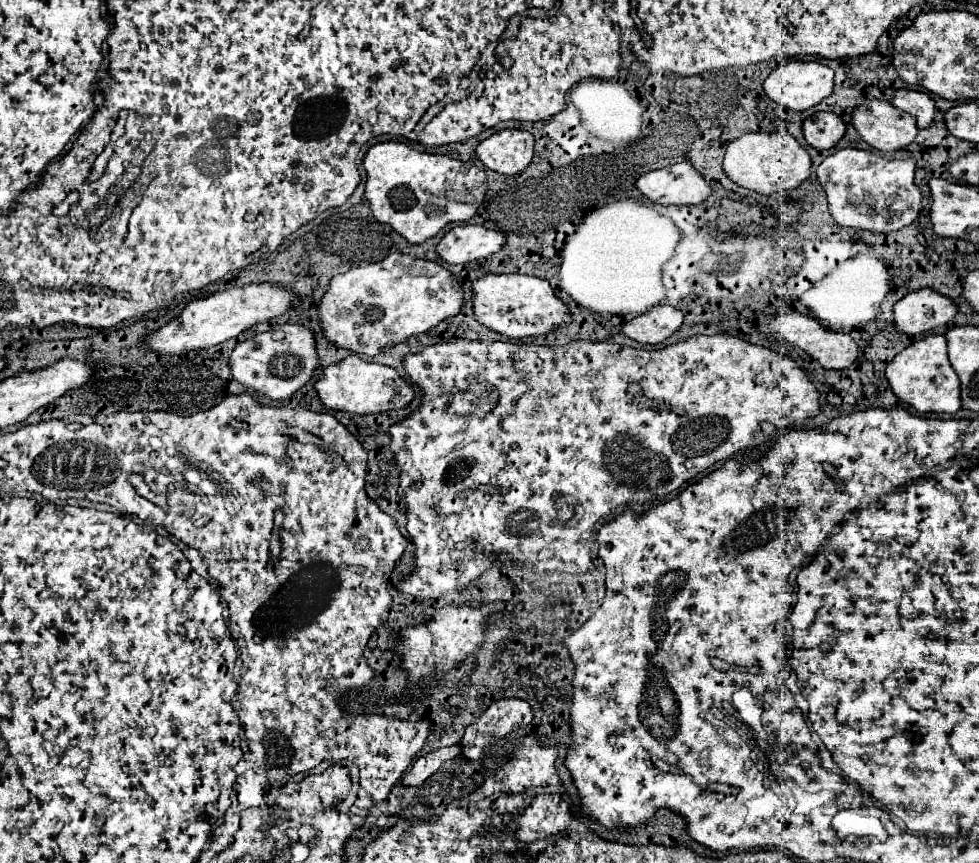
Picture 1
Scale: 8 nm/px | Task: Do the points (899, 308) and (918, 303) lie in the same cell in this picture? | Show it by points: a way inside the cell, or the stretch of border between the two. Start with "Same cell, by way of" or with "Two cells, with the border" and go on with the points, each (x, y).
Same cell, by way of (909, 308)

